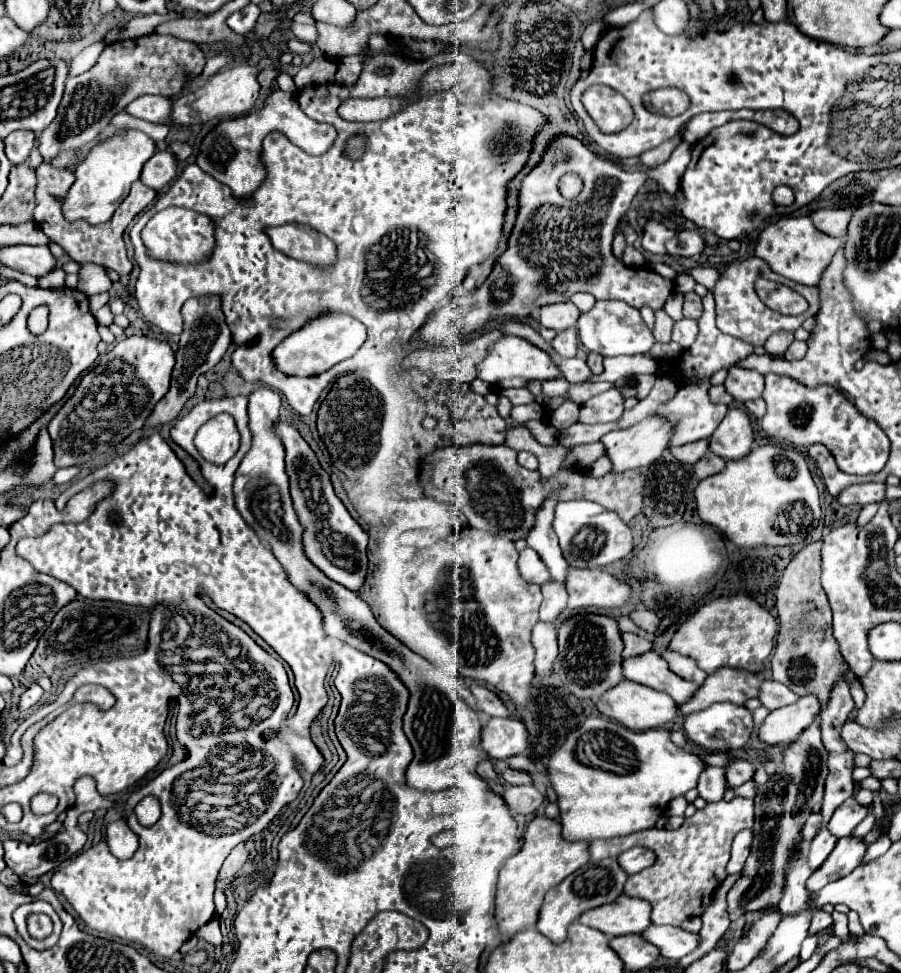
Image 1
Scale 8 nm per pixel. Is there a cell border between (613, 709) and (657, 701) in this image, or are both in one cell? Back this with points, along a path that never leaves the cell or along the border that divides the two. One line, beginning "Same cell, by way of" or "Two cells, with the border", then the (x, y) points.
Same cell, by way of (635, 705)

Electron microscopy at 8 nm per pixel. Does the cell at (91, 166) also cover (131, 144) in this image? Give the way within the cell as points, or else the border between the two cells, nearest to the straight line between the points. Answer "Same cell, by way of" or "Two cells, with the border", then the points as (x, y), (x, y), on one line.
Same cell, by way of (116, 167)

